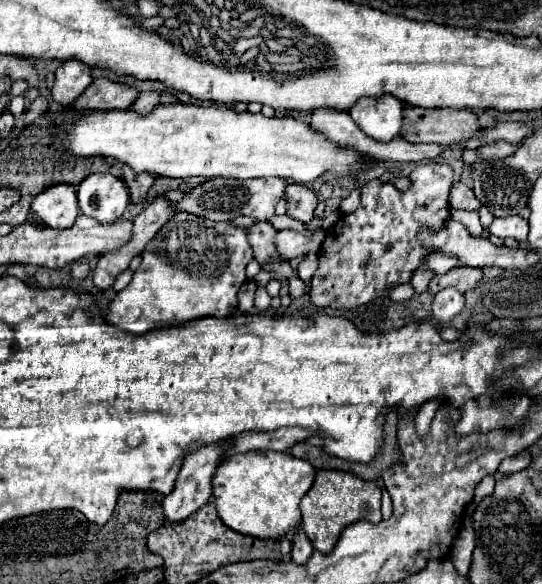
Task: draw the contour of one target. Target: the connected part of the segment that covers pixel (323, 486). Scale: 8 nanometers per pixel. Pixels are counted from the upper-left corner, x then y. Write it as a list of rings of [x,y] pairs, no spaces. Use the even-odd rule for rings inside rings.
[[[318,470],[312,488],[300,500],[302,528],[308,534],[314,550],[330,552],[338,542],[340,532],[358,520],[368,520],[378,524],[380,516],[380,488],[374,482],[362,480],[350,472],[342,470]]]

